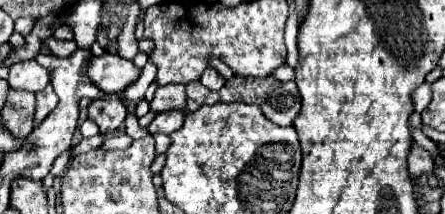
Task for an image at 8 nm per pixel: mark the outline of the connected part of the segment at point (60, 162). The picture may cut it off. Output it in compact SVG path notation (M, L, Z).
M63 151L63 153L61 153L61 155L55 159L51 173L53 173L53 175L61 175L61 173L67 169L69 159L71 159L71 151Z

